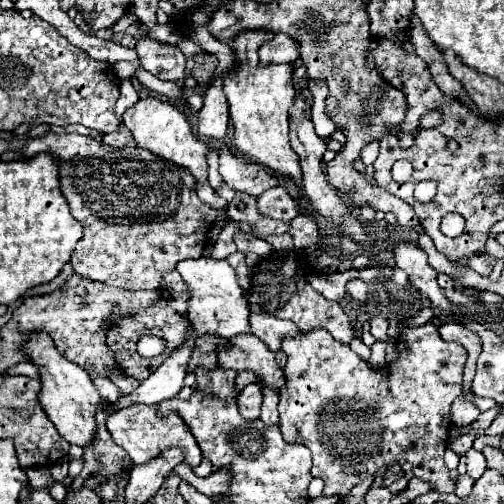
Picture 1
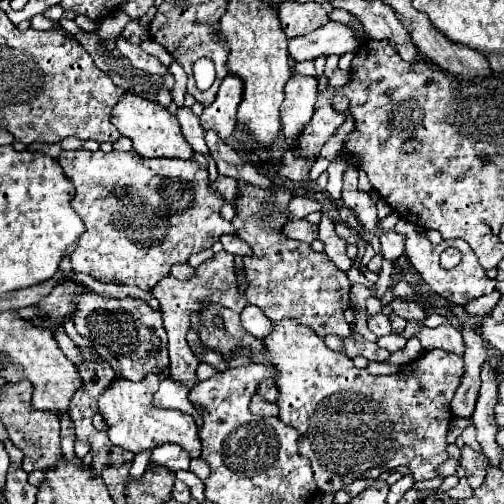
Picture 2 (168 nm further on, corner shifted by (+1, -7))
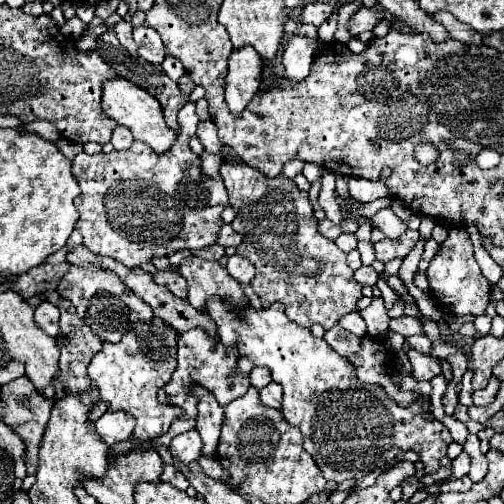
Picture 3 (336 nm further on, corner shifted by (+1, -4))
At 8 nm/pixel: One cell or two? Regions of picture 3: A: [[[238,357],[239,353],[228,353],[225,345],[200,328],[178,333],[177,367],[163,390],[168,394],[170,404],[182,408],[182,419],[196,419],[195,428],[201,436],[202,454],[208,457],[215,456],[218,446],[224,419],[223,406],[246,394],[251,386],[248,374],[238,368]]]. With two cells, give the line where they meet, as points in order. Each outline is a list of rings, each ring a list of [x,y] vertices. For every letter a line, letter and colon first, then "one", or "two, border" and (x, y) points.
A: two, border (223, 405), (201, 384), (193, 384), (189, 390), (190, 394), (197, 401), (195, 418)

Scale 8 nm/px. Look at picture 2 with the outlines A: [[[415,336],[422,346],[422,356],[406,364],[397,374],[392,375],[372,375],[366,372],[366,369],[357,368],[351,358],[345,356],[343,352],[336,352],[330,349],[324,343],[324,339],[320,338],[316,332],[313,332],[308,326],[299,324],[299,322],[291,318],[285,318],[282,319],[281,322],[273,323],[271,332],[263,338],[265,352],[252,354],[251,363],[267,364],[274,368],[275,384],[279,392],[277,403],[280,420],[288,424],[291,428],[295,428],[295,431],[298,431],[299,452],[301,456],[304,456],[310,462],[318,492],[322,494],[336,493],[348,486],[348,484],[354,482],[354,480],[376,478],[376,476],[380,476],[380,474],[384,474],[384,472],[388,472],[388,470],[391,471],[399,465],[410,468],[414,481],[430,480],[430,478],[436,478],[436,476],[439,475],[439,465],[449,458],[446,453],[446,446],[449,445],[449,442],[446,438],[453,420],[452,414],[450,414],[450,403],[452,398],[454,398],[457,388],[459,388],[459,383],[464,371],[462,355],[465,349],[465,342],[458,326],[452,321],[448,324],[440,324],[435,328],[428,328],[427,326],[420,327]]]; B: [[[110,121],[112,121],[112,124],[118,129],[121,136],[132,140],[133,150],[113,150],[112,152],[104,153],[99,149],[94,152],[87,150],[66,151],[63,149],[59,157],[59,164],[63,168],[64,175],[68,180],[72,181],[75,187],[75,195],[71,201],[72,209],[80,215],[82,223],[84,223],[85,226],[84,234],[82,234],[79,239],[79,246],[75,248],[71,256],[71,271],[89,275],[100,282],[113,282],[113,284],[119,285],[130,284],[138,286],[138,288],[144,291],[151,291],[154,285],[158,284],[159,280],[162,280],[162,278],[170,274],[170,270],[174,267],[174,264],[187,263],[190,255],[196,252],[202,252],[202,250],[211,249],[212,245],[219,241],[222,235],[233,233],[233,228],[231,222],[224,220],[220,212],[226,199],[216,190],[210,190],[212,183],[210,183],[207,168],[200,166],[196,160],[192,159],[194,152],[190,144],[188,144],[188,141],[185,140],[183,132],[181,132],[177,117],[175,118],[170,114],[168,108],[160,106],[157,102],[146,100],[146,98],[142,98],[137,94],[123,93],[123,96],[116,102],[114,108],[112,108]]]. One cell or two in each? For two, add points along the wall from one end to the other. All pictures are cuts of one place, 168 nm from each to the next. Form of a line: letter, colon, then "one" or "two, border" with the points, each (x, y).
A: two, border (423, 352), (440, 348), (461, 356)
B: two, border (133, 150), (144, 157), (170, 156), (173, 158), (191, 159)

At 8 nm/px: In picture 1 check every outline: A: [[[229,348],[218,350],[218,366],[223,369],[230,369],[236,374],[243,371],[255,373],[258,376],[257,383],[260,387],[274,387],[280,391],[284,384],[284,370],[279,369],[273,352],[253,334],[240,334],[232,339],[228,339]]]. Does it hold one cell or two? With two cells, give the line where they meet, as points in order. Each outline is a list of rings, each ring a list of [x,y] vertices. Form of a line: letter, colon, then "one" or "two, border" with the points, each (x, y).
A: one

